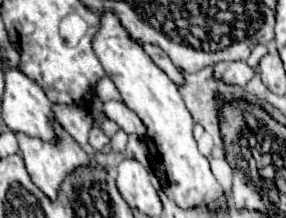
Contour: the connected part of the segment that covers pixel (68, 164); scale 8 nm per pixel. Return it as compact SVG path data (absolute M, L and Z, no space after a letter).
M51 121L53 129L55 129L55 137L57 141L55 143L47 143L43 139L35 139L35 137L29 137L25 133L17 133L17 141L19 141L19 149L21 149L21 155L23 155L23 161L25 161L25 167L27 167L27 173L29 177L33 179L33 183L47 195L47 197L57 197L57 191L59 191L59 185L61 181L77 167L85 165L89 161L87 153L81 149L81 145L77 145L77 141L73 137L69 137L69 133L65 133L65 129L57 123L57 121Z

